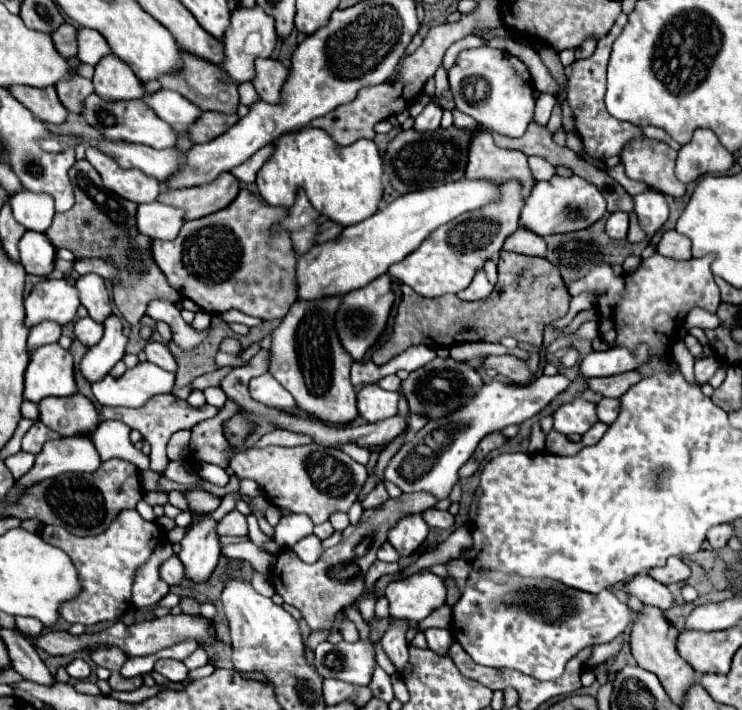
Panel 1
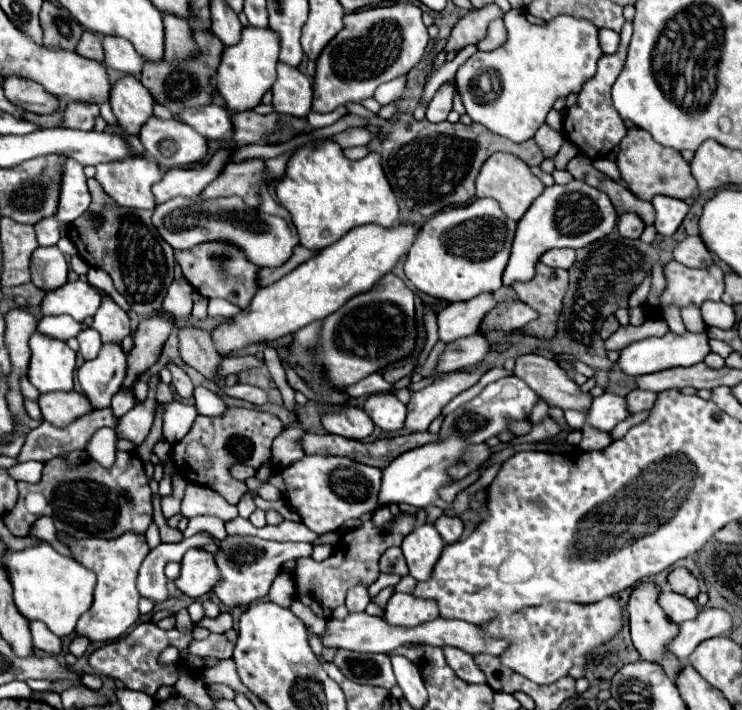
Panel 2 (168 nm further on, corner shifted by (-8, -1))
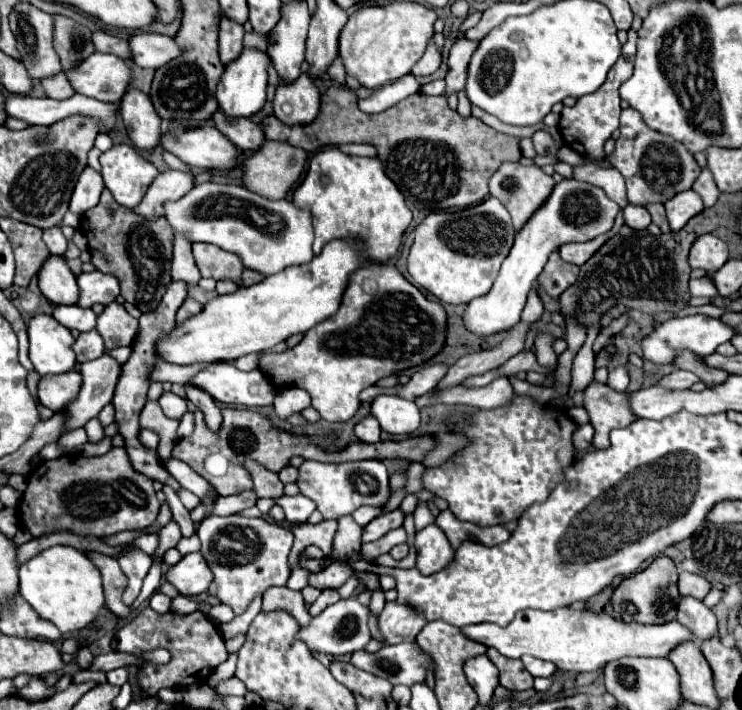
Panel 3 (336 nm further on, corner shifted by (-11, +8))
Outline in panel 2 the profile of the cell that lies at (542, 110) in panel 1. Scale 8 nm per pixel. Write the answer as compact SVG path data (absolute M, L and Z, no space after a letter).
M546 124L538 128L538 132L534 134L536 144L540 146L540 150L544 152L544 158L554 158L564 142L564 136L560 132L554 132L552 128L548 128Z

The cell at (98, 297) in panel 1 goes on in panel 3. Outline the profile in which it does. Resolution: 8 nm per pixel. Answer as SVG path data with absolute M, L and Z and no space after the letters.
M113 301L97 317L97 331L105 341L105 349L131 345L137 335L137 319L131 317L123 305Z

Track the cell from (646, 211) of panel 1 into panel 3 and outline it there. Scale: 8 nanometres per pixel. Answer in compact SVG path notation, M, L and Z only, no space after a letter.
M683 191L667 199L665 209L667 209L667 219L669 219L671 229L679 231L693 215L701 213L705 207L703 207L701 197L695 191Z

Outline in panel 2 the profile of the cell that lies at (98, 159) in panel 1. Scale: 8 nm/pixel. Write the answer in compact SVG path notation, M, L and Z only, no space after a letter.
M142 156L96 166L96 180L104 192L124 208L154 208L152 184L160 178L160 166Z

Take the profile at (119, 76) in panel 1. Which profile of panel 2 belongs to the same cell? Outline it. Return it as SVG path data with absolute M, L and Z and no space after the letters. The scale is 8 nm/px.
M124 76L112 86L110 96L112 112L118 126L132 136L140 134L140 128L152 118L154 98L134 76Z

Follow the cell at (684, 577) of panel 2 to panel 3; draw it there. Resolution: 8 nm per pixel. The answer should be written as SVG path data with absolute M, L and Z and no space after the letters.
M681 573L677 585L679 585L681 595L691 595L695 599L703 599L711 589L709 581L701 575L695 575L695 573Z

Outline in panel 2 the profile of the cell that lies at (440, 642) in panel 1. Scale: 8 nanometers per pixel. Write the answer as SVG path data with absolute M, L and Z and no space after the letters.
M442 648L448 664L456 672L456 676L468 684L486 684L484 672L480 672L480 666L474 662L474 658L458 648Z

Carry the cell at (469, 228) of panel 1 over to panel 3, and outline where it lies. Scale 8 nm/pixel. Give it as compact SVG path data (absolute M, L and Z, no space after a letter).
M495 197L461 211L431 213L415 227L415 241L407 257L409 273L417 287L427 289L439 301L469 303L493 287L499 267L513 245L513 235L509 211Z

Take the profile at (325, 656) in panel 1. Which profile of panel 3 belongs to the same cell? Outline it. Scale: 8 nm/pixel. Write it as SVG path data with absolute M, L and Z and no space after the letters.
M417 643L389 645L389 647L379 649L379 653L369 653L369 651L361 649L361 651L355 651L355 653L351 655L351 665L355 665L357 669L363 669L363 671L373 673L373 675L377 675L377 677L383 677L383 679L387 679L387 681L393 683L393 685L407 685L407 687L411 687L413 683L425 681L425 663L427 663L427 661L431 663L429 655L423 653Z

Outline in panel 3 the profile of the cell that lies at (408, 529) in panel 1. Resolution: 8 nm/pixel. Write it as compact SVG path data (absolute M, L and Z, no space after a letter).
M427 525L415 533L415 551L417 569L423 575L441 571L453 557L453 547L447 543L447 537L437 525Z

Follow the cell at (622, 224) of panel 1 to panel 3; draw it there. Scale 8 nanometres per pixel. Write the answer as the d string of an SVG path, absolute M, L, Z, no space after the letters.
M627 205L623 209L623 213L625 213L625 225L629 225L629 227L647 229L647 225L651 223L651 215L641 205Z

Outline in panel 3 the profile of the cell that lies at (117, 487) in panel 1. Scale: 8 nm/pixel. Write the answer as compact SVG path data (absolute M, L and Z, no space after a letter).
M113 447L109 453L99 457L85 457L81 453L61 455L51 461L41 461L27 475L27 489L17 509L17 517L23 529L27 529L33 537L71 531L83 537L105 537L115 535L125 529L145 529L155 523L159 513L159 501L153 489L153 481L143 473L135 471L125 447Z

